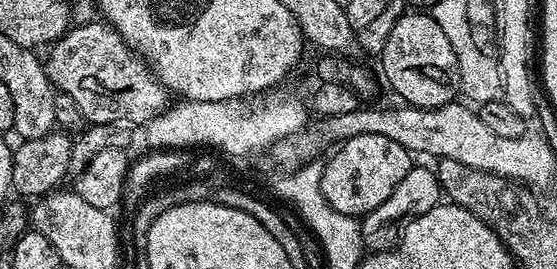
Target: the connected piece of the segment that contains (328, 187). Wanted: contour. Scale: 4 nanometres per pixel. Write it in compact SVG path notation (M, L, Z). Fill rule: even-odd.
M356 136L341 143L337 149L330 159L325 159L322 191L328 204L332 204L336 212L345 214L365 216L380 208L380 204L384 204L384 200L392 196L396 184L400 184L400 180L408 176L412 165L410 151L396 144L396 140L388 140L388 136Z

